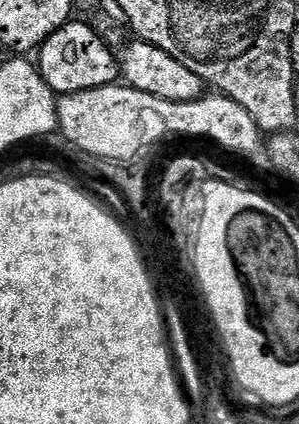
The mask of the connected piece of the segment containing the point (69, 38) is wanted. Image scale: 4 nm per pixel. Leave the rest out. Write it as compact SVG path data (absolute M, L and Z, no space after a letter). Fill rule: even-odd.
M77 19L56 30L44 42L37 54L36 65L48 87L58 95L113 85L120 77L120 61L115 50L113 53L106 46L105 39L92 26L81 25Z

